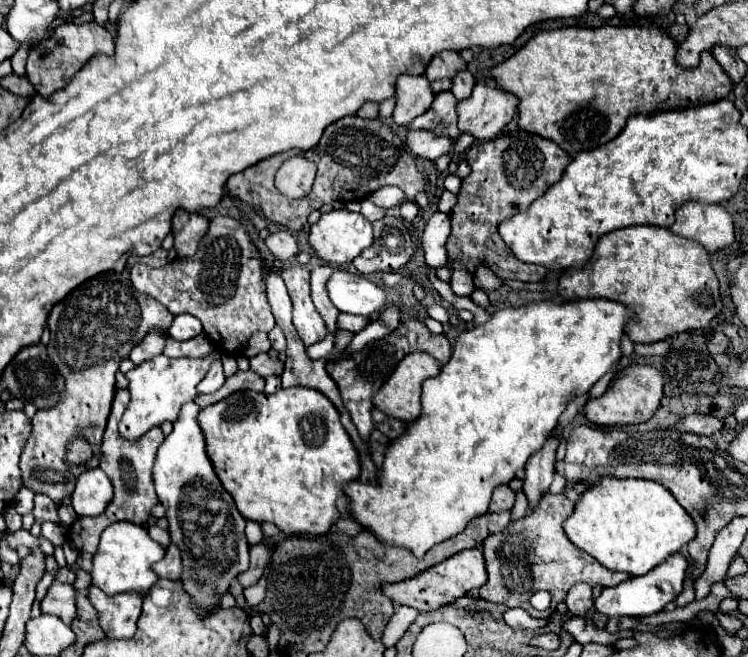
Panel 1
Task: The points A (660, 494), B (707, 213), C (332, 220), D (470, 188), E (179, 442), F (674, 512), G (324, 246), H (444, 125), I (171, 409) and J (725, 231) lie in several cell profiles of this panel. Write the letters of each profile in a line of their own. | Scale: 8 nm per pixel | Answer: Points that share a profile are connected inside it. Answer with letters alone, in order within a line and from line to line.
A F
B J
C G
D
E
H
I

